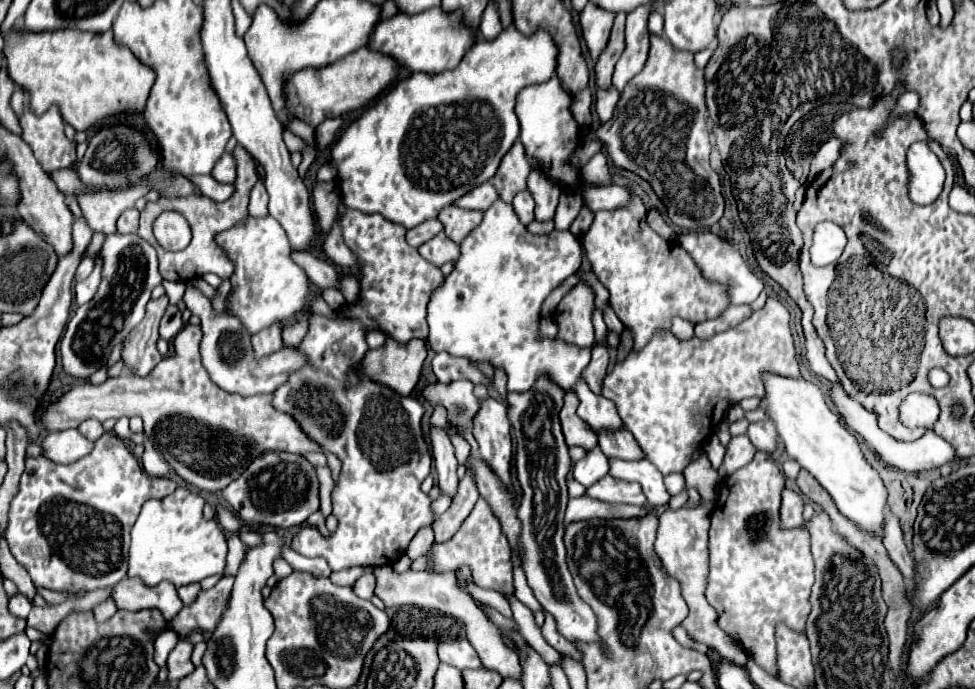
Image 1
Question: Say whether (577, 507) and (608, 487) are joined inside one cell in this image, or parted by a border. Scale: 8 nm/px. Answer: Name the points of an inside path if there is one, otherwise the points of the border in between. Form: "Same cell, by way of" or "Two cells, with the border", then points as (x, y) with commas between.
Two cells, with the border (586, 493), (588, 496), (590, 496), (590, 498), (595, 498), (596, 500), (601, 500), (602, 502), (611, 502), (612, 504), (647, 506)

